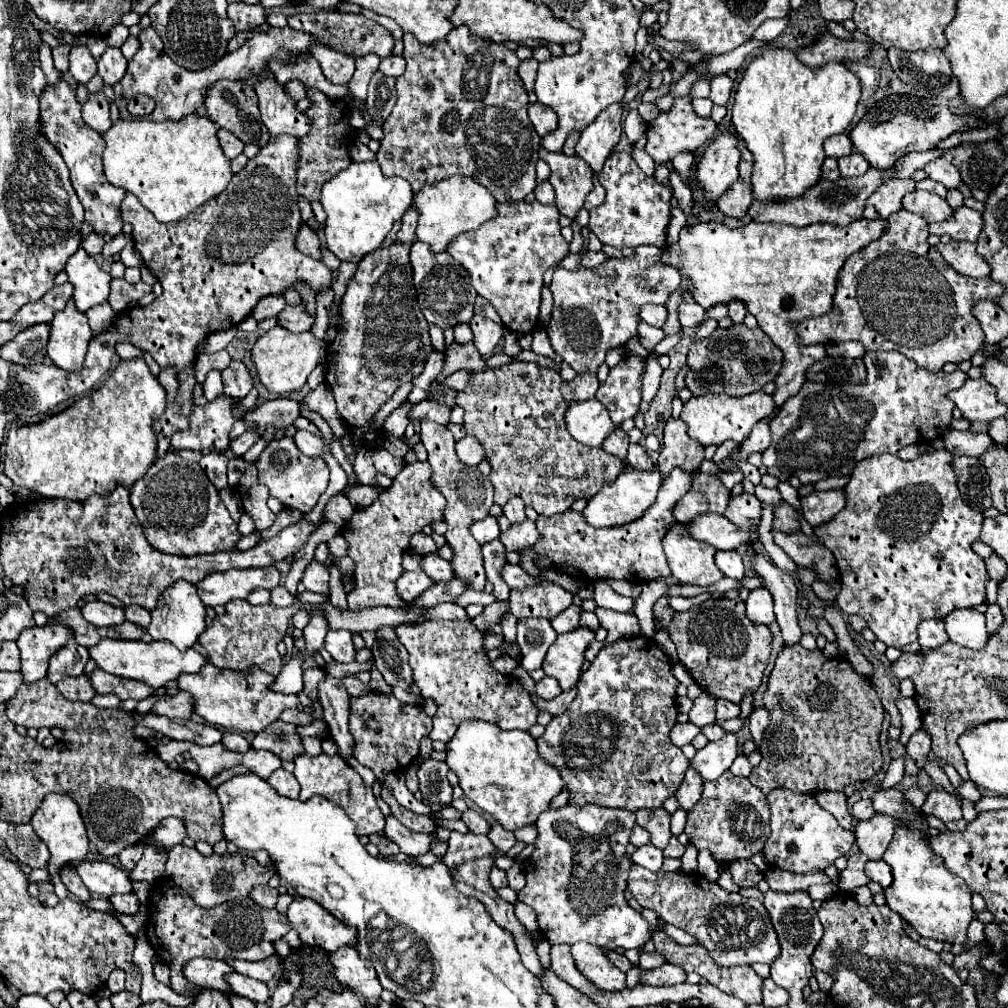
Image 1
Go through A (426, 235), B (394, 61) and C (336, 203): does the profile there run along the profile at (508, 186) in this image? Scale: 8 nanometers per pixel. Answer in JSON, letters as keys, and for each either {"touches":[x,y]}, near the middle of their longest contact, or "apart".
{"A":{"touches":[466,176]},"B":{"touches":[405,66]},"C":{"touches":[394,175]}}

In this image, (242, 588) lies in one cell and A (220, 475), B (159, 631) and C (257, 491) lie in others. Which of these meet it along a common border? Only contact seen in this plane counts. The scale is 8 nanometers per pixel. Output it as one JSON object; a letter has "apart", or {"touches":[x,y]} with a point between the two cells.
{"A":"apart","B":{"touches":[199,596]},"C":"apart"}

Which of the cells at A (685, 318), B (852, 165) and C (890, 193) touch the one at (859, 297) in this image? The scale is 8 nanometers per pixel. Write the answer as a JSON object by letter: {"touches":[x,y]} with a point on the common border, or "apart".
{"A":"apart","B":"apart","C":{"touches":[893,212]}}

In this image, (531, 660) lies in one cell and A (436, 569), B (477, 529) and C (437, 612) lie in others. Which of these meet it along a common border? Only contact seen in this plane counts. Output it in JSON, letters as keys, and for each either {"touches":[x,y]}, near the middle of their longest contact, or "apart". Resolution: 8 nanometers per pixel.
{"A":"apart","B":"apart","C":"apart"}

